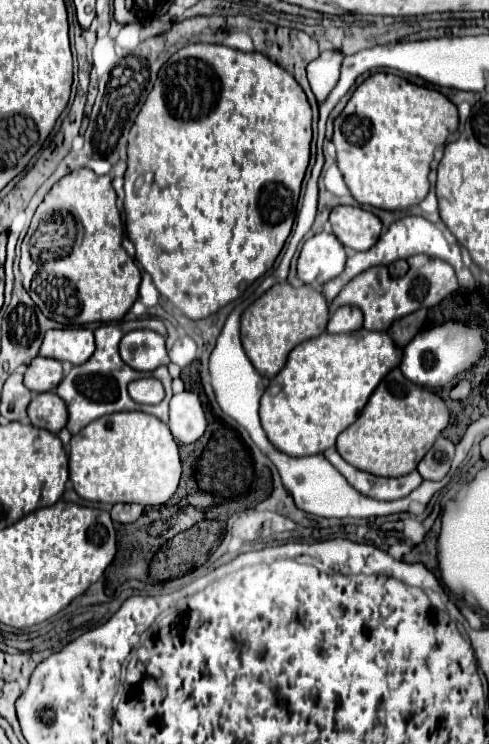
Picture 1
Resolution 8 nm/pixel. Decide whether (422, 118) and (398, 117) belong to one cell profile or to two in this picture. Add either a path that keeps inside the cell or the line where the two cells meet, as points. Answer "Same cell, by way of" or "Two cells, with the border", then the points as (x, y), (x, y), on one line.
Same cell, by way of (410, 120)

